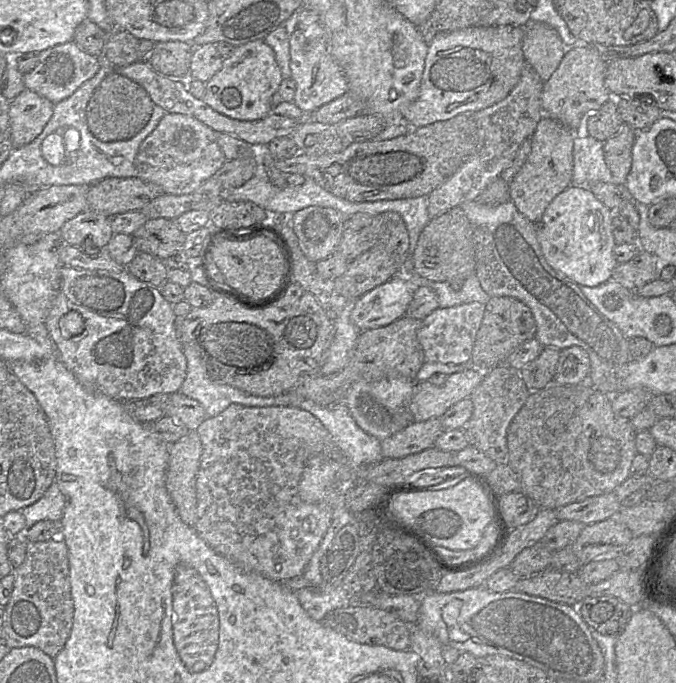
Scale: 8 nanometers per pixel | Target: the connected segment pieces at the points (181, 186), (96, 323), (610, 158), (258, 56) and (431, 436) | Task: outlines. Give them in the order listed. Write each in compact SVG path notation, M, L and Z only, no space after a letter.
M168 113L141 143L134 164L136 177L160 186L164 194L183 195L193 193L226 161L212 128L192 116Z
M62 266L60 270L60 287L46 317L45 325L50 339L54 343L54 352L65 367L83 385L93 388L107 397L118 401L130 401L146 399L156 394L172 394L179 392L187 373L187 360L183 347L175 334L176 315L173 306L161 294L159 288L139 280L128 273L112 272L108 270L86 270Z
M624 123L615 135L604 141L605 162L617 185L624 185L630 172L636 133Z
M264 40L234 47L223 59L221 69L208 80L202 100L229 118L255 121L272 113L272 97L283 80L273 49Z
M434 418L424 422L413 422L405 429L381 441L383 458L401 459L430 449L434 447L437 437L443 431L440 418Z

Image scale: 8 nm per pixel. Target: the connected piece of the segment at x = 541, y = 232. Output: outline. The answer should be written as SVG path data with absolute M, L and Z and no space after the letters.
M570 185L550 202L541 219L535 223L537 239L547 263L579 286L596 287L611 280L618 265L613 253L616 243L612 217L613 211L597 199L588 186Z

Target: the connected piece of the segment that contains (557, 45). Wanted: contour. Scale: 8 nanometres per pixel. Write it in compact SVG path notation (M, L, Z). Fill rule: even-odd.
M530 22L525 27L522 50L527 65L545 83L558 68L567 47L554 28L544 23Z

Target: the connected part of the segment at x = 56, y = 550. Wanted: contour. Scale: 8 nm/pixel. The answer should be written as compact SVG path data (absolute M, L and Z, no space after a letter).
M59 536L49 540L27 541L25 559L13 572L15 581L10 599L4 606L1 641L9 648L36 647L54 659L63 649L69 637L74 612L69 579L68 548L66 543Z

